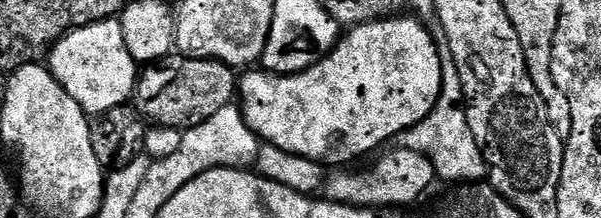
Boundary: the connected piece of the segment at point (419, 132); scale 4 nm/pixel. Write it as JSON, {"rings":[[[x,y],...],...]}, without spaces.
{"rings":[[[448,48],[441,50],[441,95],[435,108],[422,122],[398,134],[395,142],[398,147],[411,149],[425,156],[434,166],[436,177],[441,182],[477,184],[488,175],[489,165],[485,163],[479,144],[475,144],[475,136],[471,136],[471,128],[467,124],[465,93]]]}

